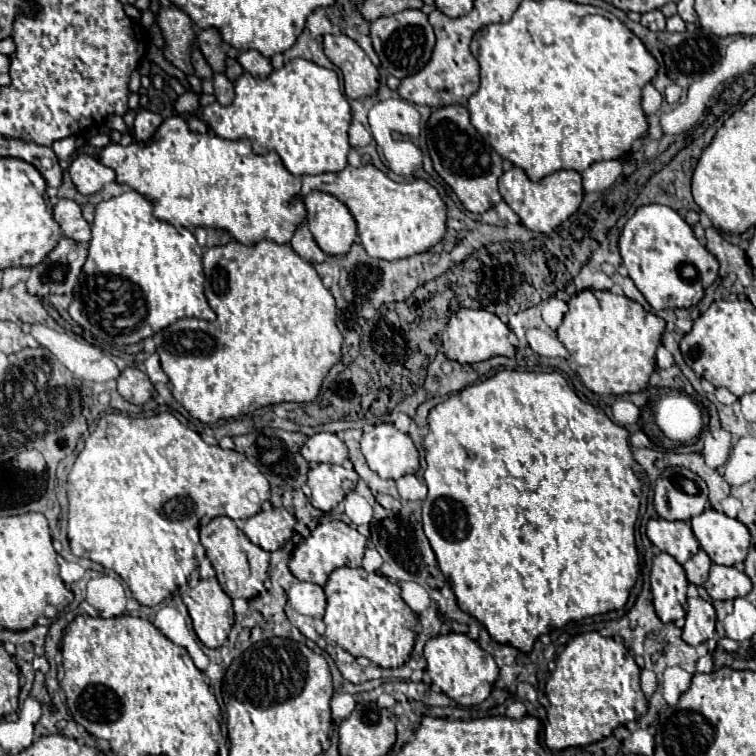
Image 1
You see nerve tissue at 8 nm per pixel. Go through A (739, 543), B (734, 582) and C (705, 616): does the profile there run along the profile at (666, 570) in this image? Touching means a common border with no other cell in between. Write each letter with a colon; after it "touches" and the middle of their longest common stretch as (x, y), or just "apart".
A: apart
B: apart
C: touches (686, 607)

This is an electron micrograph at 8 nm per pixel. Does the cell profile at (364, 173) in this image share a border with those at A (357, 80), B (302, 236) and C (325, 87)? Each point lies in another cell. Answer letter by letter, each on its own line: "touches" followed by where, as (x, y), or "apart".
A: apart
B: apart
C: touches (325, 172)

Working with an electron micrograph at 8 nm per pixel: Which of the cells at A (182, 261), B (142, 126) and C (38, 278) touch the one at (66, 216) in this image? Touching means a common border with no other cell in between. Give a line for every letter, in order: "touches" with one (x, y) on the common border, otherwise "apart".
A: touches (90, 233)
B: apart
C: touches (74, 240)

